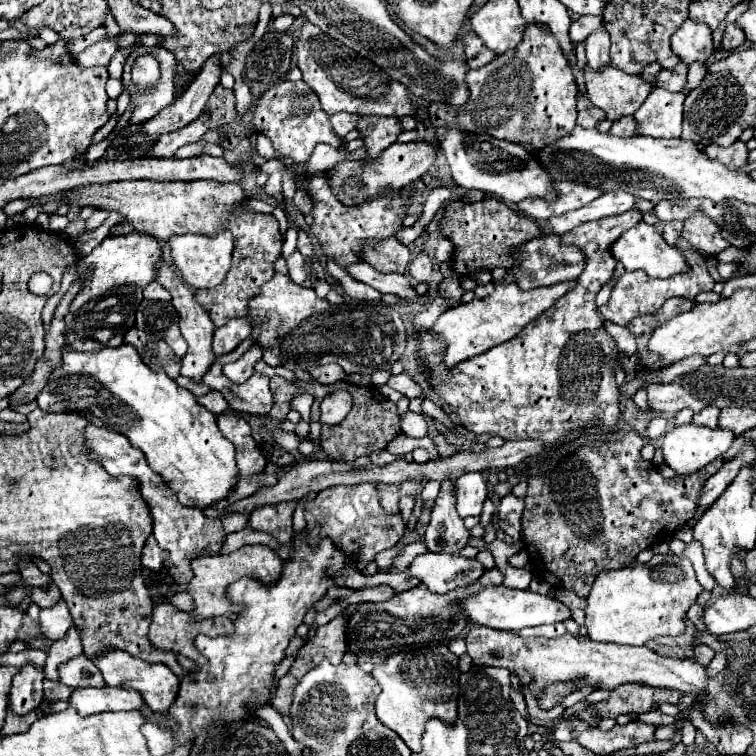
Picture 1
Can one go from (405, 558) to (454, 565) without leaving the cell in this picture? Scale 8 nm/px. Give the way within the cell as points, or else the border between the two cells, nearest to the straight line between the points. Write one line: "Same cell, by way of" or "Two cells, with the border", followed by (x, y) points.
Two cells, with the border (405, 572), (406, 567), (418, 555), (423, 555), (429, 550)

